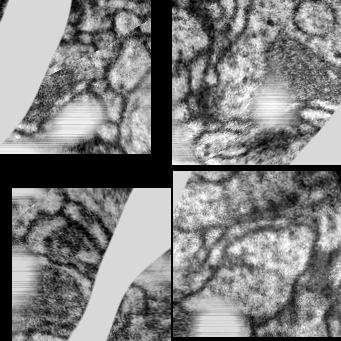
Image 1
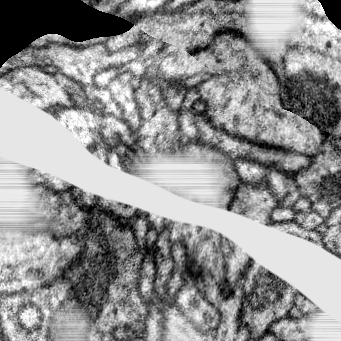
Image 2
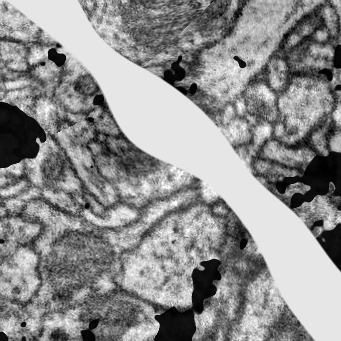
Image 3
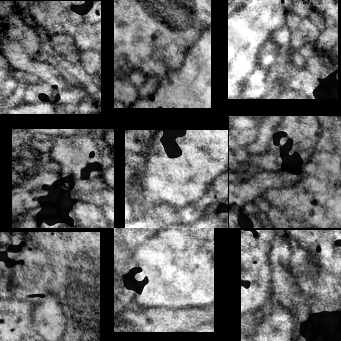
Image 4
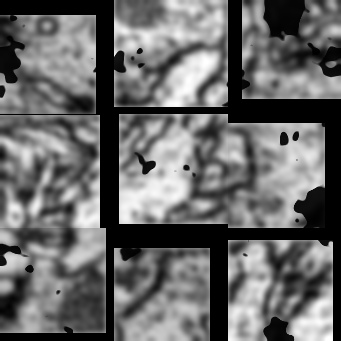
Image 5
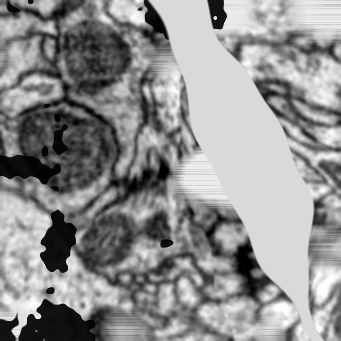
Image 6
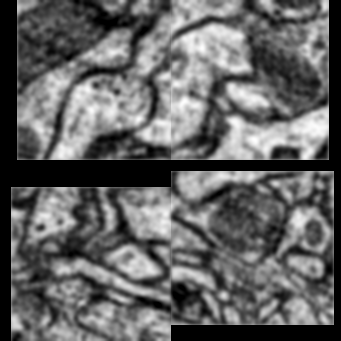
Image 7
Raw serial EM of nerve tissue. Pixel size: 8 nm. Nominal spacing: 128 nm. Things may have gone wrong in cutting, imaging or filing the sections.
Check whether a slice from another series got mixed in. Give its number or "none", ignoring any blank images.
6

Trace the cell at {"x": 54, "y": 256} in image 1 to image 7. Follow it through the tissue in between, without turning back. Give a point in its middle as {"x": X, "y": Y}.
{"x": 312, "y": 268}

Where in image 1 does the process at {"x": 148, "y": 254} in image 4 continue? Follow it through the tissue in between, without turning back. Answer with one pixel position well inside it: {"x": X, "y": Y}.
{"x": 260, "y": 276}

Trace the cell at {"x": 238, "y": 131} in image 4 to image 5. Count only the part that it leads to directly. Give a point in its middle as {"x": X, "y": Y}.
{"x": 201, "y": 121}

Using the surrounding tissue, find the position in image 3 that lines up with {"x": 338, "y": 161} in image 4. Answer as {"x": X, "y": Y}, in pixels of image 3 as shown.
{"x": 330, "y": 145}

